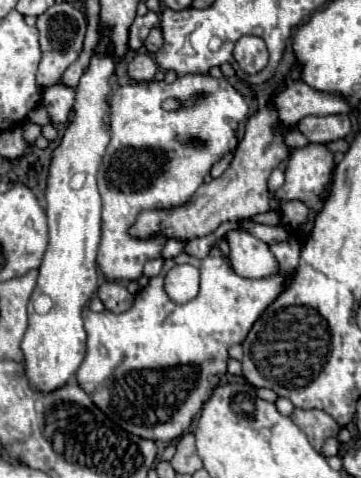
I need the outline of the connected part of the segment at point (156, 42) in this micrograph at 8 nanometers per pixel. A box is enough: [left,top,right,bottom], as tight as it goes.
[145,27,163,53]

